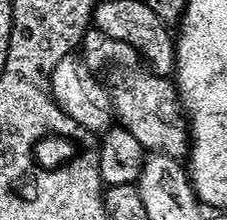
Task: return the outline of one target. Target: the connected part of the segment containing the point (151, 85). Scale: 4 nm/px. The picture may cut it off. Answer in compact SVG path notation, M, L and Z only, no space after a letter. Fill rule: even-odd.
M97 29L84 34L83 51L83 62L92 67L108 67L111 63L124 67L124 84L116 91L116 103L120 106L119 122L138 139L145 152L183 160L190 150L190 128L175 82L169 76L153 74L147 66L136 67L138 52L134 48L124 41L112 40Z

